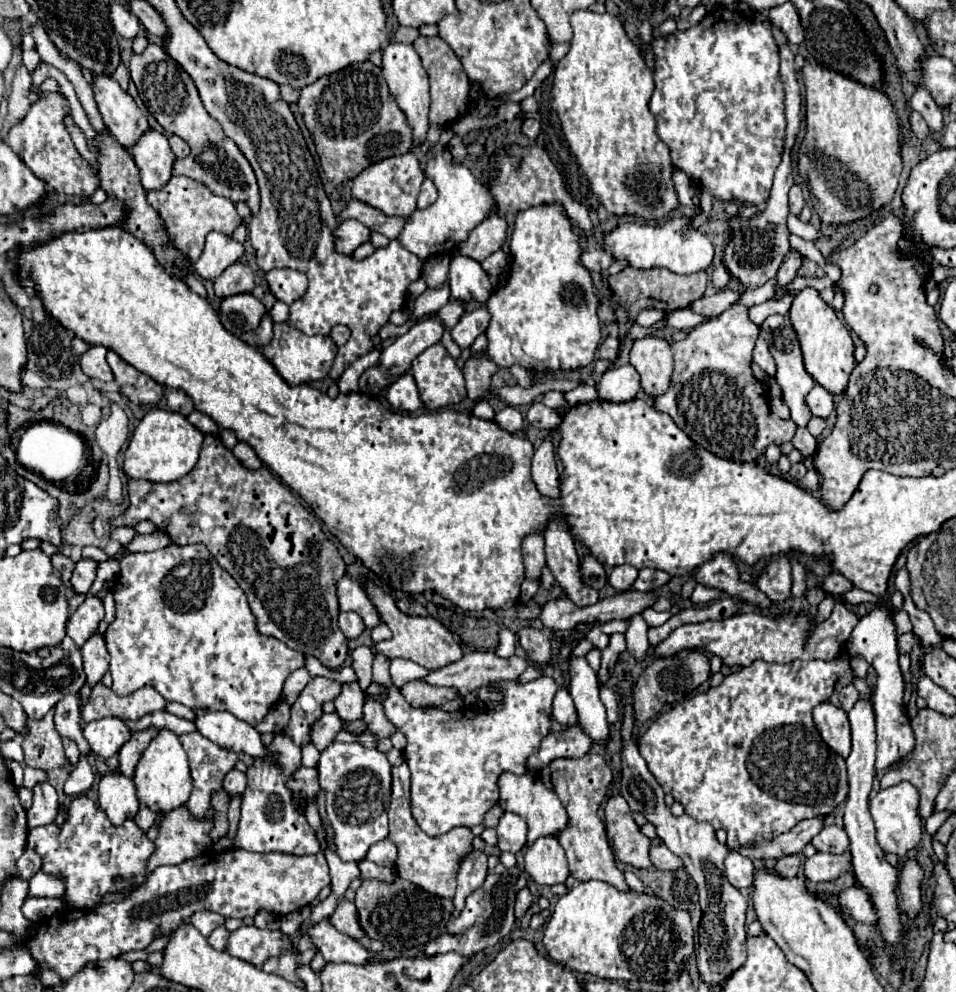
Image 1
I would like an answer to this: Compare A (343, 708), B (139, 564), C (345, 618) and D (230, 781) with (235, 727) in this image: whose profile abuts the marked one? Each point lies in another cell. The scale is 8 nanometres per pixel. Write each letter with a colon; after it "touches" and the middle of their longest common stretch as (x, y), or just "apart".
A: apart
B: touches (225, 711)
C: apart
D: apart

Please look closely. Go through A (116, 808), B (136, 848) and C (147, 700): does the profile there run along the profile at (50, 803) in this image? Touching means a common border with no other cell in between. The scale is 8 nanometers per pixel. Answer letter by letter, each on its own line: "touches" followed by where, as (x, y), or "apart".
A: apart
B: touches (41, 825)
C: apart

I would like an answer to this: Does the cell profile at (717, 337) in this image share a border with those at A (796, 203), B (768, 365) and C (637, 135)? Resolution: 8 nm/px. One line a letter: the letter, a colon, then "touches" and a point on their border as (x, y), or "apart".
A: apart
B: touches (754, 346)
C: apart

